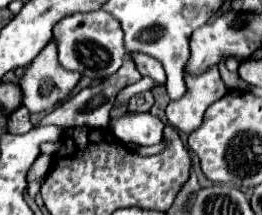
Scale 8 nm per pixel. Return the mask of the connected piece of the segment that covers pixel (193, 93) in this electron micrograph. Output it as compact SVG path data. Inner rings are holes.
M216 66L206 68L202 74L184 72L184 82L186 94L180 100L168 104L166 116L174 128L190 134L194 128L200 126L206 108L214 100L222 98L222 94L228 92L228 88L222 82Z

